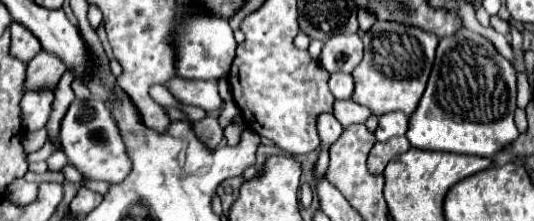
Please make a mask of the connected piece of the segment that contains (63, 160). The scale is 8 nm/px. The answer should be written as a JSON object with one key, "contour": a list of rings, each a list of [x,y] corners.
{"contour":[[[60,150],[48,157],[46,163],[49,171],[59,171],[68,164],[68,159],[64,152]]]}

